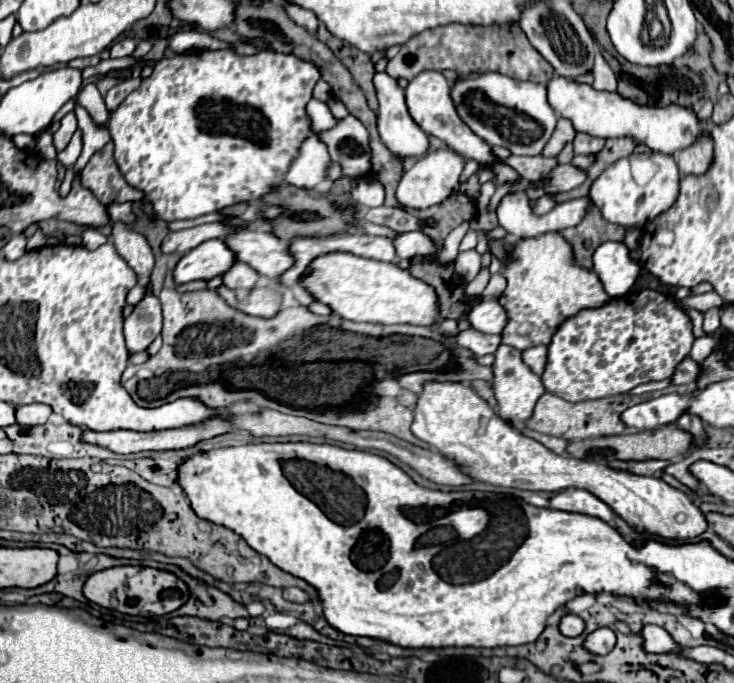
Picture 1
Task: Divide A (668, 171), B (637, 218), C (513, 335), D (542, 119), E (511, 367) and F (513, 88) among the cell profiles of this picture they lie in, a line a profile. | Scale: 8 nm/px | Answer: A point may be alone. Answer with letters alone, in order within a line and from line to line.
A B
C
D F
E

